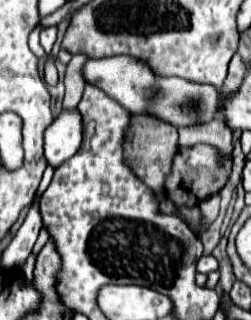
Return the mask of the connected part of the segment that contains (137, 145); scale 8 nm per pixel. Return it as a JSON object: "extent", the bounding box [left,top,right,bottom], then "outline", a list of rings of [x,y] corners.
{"extent":[126,115,178,193],"outline":[[[132,115],[132,125],[126,135],[126,163],[130,163],[130,167],[134,167],[134,173],[156,193],[166,191],[164,183],[172,171],[176,151],[178,151],[176,127],[148,115]]]}

